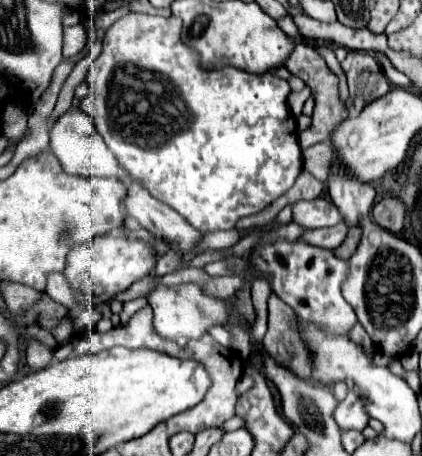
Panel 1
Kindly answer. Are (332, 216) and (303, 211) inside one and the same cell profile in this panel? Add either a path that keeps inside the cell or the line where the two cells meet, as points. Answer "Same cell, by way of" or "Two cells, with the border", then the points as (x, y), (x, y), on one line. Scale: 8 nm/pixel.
Same cell, by way of (315, 222)

